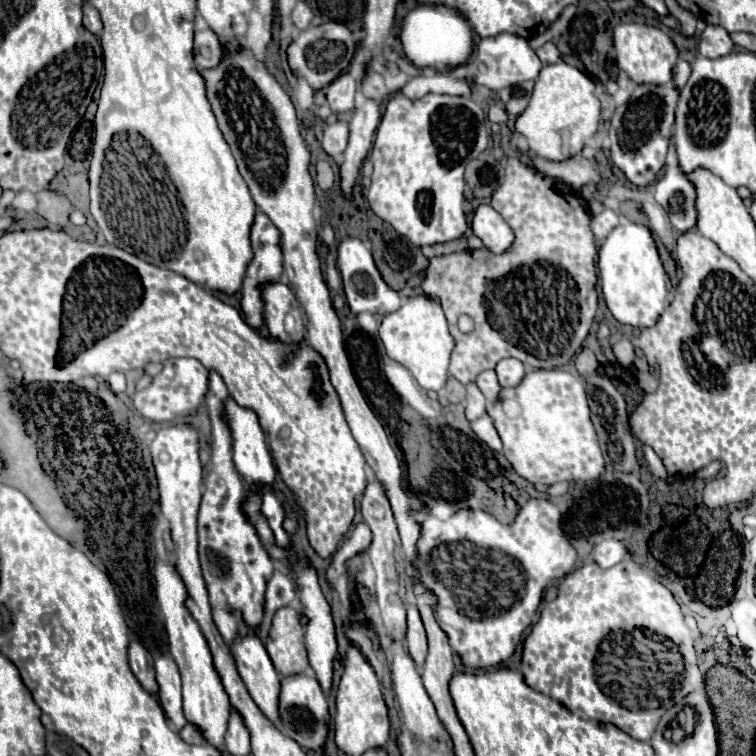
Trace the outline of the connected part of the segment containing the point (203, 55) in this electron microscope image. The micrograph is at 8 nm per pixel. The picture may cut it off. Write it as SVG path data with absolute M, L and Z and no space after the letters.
M202 18L194 24L194 48L192 48L192 60L198 68L214 68L224 56L224 48L218 40L218 36L204 24Z

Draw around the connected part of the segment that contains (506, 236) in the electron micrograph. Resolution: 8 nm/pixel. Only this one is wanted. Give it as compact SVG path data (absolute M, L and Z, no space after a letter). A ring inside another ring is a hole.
M480 204L476 210L474 210L474 216L472 216L472 234L478 236L482 240L482 244L496 252L496 254L502 254L504 250L508 250L514 242L514 232L512 228L504 222L504 218L488 204Z

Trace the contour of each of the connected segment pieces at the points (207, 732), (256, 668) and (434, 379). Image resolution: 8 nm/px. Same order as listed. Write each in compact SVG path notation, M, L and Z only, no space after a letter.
M164 560L156 562L154 570L156 578L156 600L166 616L166 632L168 632L168 644L170 644L170 654L180 670L182 676L182 698L184 698L184 716L190 724L200 728L200 734L208 744L214 748L220 748L224 752L224 732L228 726L228 712L230 712L230 702L228 694L222 688L222 682L214 670L212 664L212 654L208 648L206 638L200 632L200 626L196 620L190 616L190 612L184 606L186 600L186 588L184 582L180 580L176 568Z
M248 634L232 644L232 656L236 660L238 672L258 708L278 724L276 720L276 700L280 696L280 676L256 634Z
M424 294L408 298L396 312L384 316L380 324L380 340L384 342L386 354L394 362L406 366L424 390L438 392L444 388L454 338L448 332L448 322L438 300L432 300Z

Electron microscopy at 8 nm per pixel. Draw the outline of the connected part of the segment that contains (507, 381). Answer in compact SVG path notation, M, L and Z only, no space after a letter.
M504 358L504 360L500 360L494 370L496 370L500 386L506 386L506 388L520 384L520 380L526 374L524 364L520 360L516 360L516 358Z

